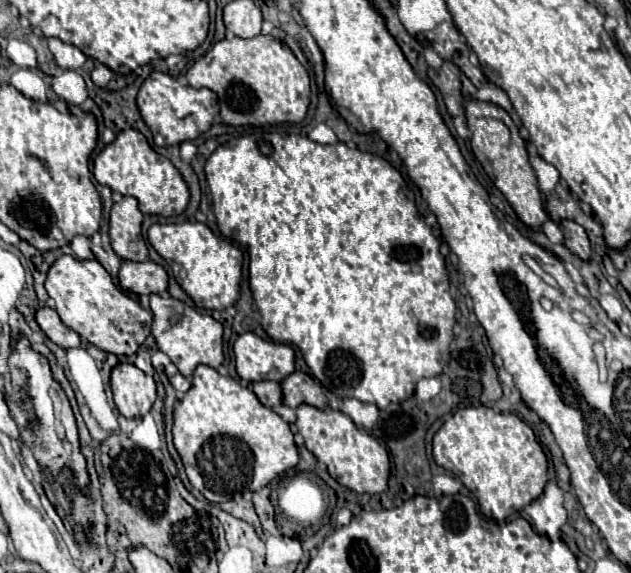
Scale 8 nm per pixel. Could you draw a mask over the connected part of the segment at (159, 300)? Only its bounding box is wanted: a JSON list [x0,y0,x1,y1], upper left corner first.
[150,294,224,378]

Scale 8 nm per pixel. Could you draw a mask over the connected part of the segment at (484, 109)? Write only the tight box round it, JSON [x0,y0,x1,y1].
[466,100,550,230]

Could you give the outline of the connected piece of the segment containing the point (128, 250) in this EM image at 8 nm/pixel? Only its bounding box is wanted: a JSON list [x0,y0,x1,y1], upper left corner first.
[110,198,148,260]

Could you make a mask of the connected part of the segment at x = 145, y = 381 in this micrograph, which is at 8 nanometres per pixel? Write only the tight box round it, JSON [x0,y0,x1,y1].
[110,364,156,418]

